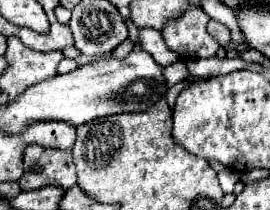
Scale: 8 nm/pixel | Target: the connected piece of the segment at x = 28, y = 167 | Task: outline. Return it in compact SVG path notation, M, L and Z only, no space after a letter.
M28 146L24 154L24 174L18 180L22 190L58 186L68 190L76 184L76 170L70 150Z

